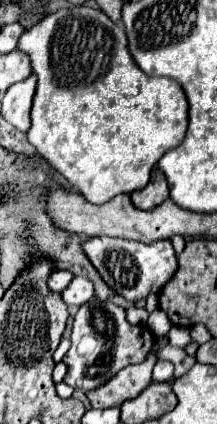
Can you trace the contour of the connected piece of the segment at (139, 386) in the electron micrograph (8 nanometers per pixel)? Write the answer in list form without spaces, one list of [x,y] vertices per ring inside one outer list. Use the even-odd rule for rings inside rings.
[[[153,346],[153,352],[149,352],[149,356],[141,364],[135,364],[135,366],[131,364],[123,368],[101,388],[87,392],[91,406],[93,408],[111,408],[111,406],[121,406],[125,400],[137,398],[151,384],[151,370],[157,362],[155,350],[157,346]]]

